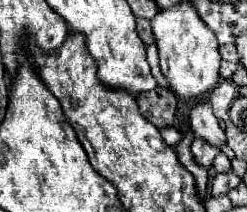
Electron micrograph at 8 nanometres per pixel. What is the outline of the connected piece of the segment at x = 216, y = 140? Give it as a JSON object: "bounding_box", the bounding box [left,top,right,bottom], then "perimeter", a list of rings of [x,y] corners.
{"bounding_box":[190,102,226,148],"perimeter":[[[200,102],[192,108],[190,128],[194,138],[202,138],[204,142],[210,142],[216,148],[226,144],[226,132],[220,128],[220,122],[212,112],[210,102]]]}

